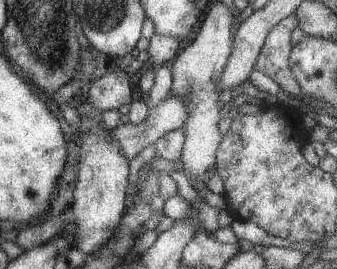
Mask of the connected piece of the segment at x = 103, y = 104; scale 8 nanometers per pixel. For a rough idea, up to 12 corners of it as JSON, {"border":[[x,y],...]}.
{"border":[[126,72],[98,78],[87,102],[101,113],[130,103]]}

